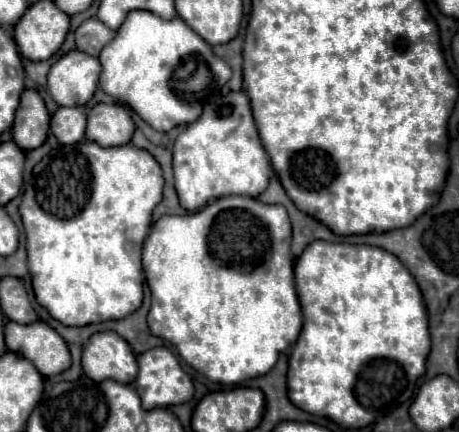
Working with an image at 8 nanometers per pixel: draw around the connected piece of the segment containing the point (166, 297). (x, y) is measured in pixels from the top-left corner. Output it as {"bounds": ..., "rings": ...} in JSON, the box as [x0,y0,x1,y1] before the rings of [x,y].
{"bounds":[143,195,303,385],"rings":[[[231,195],[231,197],[221,197],[205,205],[203,209],[191,213],[191,215],[163,215],[159,221],[153,223],[145,243],[143,243],[143,269],[145,269],[145,279],[151,289],[151,309],[147,315],[147,325],[155,337],[161,337],[169,343],[175,345],[179,351],[181,359],[203,373],[207,379],[225,383],[225,385],[235,385],[243,383],[247,379],[265,375],[275,363],[281,351],[285,351],[291,343],[297,341],[297,335],[301,333],[303,327],[303,313],[301,305],[295,293],[295,281],[293,281],[293,257],[289,251],[291,245],[291,223],[287,217],[287,211],[283,205],[267,205],[259,199],[253,197],[241,197],[241,195]]]}

